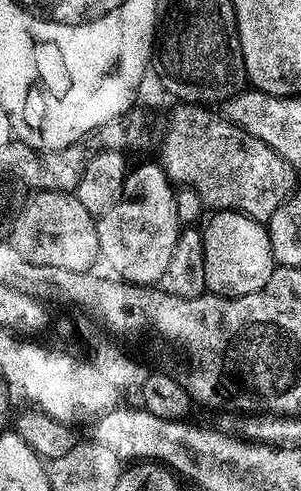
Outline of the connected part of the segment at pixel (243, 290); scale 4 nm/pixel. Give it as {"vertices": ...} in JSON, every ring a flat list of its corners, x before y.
{"vertices":[[220,210,210,216,211,219,206,219,207,226,202,227,208,291,223,298,240,298,263,290,277,265,266,225,260,219,238,214,236,210]]}

